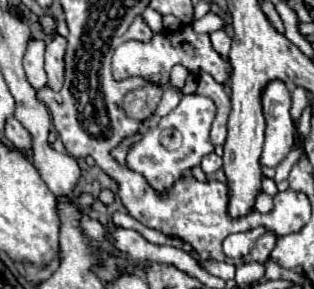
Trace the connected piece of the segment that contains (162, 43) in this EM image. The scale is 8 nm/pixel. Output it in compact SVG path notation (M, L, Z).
M184 27L184 29L172 31L172 33L156 33L152 37L152 41L148 41L148 43L142 43L142 41L126 41L126 43L122 43L114 51L112 75L118 81L138 75L138 77L144 77L144 79L150 79L150 81L158 81L160 85L164 85L164 83L168 83L170 69L176 63L184 65L190 73L206 71L218 83L224 83L228 79L228 75L230 75L230 65L212 49L208 35L196 35L192 31L192 27Z

